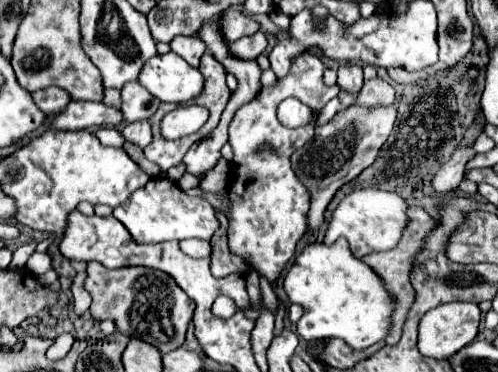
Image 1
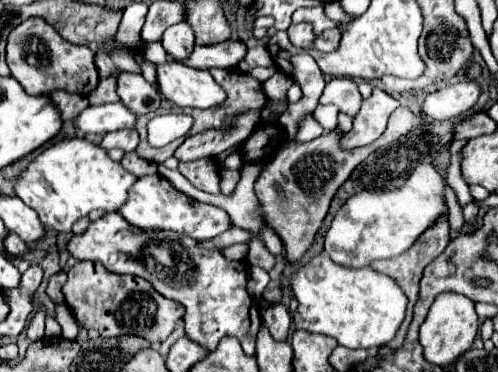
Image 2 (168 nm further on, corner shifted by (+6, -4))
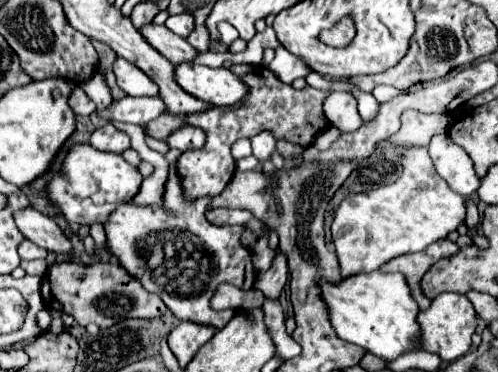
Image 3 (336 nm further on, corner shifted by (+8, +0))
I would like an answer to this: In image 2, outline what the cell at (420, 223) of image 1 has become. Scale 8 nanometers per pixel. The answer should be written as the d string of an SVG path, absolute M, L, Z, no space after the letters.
M444 213L444 215L440 215L440 217L436 219L434 227L426 229L426 231L418 237L418 241L416 241L416 243L414 243L408 251L404 251L404 253L402 253L402 255L398 255L398 257L392 257L392 259L380 259L380 261L374 261L374 263L370 265L374 271L378 271L378 273L384 273L384 275L392 277L392 279L400 285L400 289L404 291L404 295L408 297L406 317L404 317L404 321L402 321L402 325L400 325L398 333L394 335L394 339L388 343L388 347L390 347L390 349L398 349L398 347L402 347L402 341L404 341L404 337L406 337L406 329L408 329L410 319L412 319L412 307L414 307L414 303L416 303L416 299L418 299L418 283L420 283L420 279L422 279L422 271L424 271L424 267L426 267L432 259L436 259L436 257L438 257L438 255L446 249L448 241L450 241L448 213Z

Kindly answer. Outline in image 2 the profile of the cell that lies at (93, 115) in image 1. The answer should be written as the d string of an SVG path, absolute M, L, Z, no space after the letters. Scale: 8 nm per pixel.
M104 103L104 105L88 105L76 119L74 127L78 133L110 133L124 127L134 127L136 115L130 115L126 107L118 103Z

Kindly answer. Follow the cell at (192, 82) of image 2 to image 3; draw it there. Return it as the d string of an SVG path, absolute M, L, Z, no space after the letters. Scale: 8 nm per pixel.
M184 63L176 67L176 81L184 91L218 107L242 103L250 87L226 67L206 67Z

